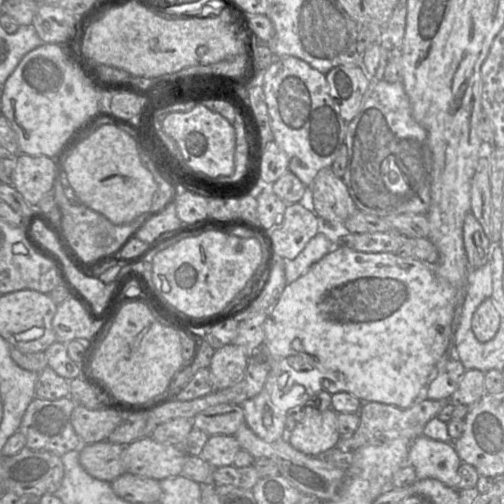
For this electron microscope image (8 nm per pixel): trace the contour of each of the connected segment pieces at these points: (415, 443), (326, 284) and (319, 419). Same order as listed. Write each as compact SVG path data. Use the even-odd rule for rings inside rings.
M422 434L412 441L407 463L414 468L416 480L436 479L457 489L460 482L458 468L462 461L452 441L441 442Z
M334 246L305 274L287 284L275 304L268 311L264 323L263 348L269 359L270 372L261 392L241 404L246 425L266 442L282 439L287 411L304 403L315 393L321 391L329 392L331 395L338 392L348 392L360 399L362 403L378 402L401 409L410 408L428 388L428 378L440 359L445 354L454 354L452 321L456 309L456 294L457 290L448 281L436 276L431 265L427 265L416 257L401 258L392 252L367 253L355 251L348 247Z
M331 407L297 422L289 443L307 455L324 456L335 448L340 439L338 413Z

